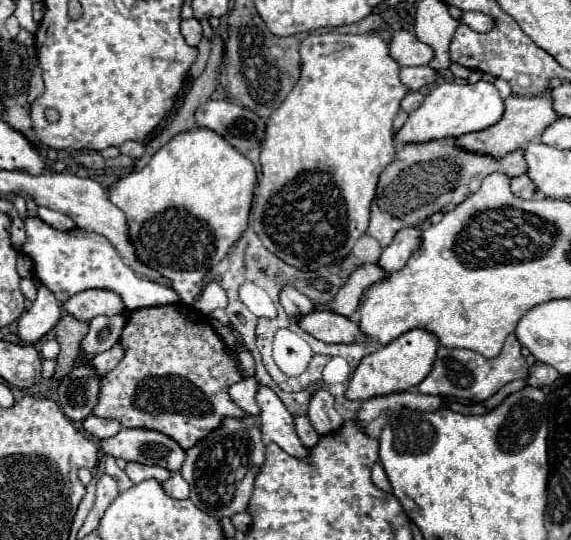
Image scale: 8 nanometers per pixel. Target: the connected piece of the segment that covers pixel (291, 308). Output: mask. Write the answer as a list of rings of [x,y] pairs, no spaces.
[[[285,285],[279,293],[279,303],[287,311],[287,315],[305,315],[313,311],[313,301],[299,293],[293,285]]]

